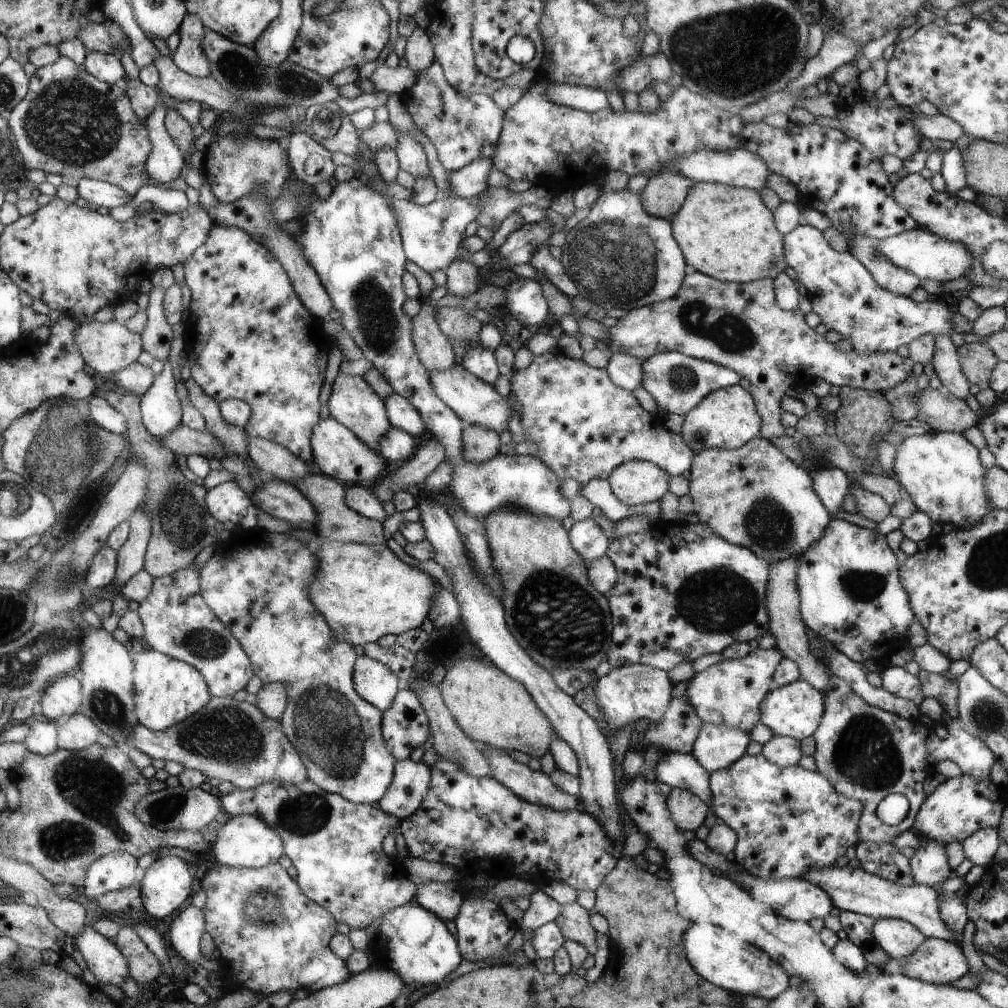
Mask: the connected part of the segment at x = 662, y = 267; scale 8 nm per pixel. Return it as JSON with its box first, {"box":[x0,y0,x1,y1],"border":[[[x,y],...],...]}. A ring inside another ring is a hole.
{"box":[561,190,686,315],"border":[[[630,190],[602,191],[596,204],[572,230],[566,234],[561,263],[566,274],[578,284],[577,291],[604,310],[620,310],[625,315],[637,308],[672,298],[684,286],[686,262],[681,245],[673,235],[669,218],[650,216],[642,204],[642,196]]]}

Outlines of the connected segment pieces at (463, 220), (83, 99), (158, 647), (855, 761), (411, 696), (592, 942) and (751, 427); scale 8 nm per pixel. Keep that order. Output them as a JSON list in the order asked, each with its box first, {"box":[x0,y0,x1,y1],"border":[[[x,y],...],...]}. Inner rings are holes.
[{"box":[387,196,484,276],"border":[[[441,196],[428,206],[418,206],[408,199],[399,200],[391,197],[387,200],[390,202],[390,208],[394,208],[398,228],[401,229],[405,255],[420,266],[427,276],[438,270],[446,270],[458,257],[466,226],[478,218],[484,206],[484,204],[476,206],[476,197],[461,199]]]},{"box":[8,56,152,196],"border":[[[61,56],[54,64],[37,68],[34,75],[29,78],[29,88],[26,96],[24,96],[8,114],[19,161],[23,166],[28,168],[28,170],[42,170],[45,174],[60,174],[60,176],[64,177],[65,181],[90,178],[96,179],[97,181],[109,182],[114,186],[118,186],[118,188],[123,188],[124,192],[130,194],[130,196],[134,196],[140,188],[149,184],[148,180],[151,177],[150,174],[146,172],[146,160],[148,160],[148,155],[152,150],[152,142],[150,142],[146,118],[142,120],[142,118],[134,112],[132,101],[129,96],[126,96],[122,85],[108,84],[106,81],[98,80],[97,77],[85,68],[84,64],[78,64],[65,56]]]},{"box":[137,563,255,697],"border":[[[193,563],[188,568],[174,572],[173,575],[155,578],[150,596],[140,603],[137,613],[144,626],[144,642],[155,651],[185,661],[197,668],[198,672],[201,672],[208,681],[209,691],[215,697],[232,697],[238,690],[245,688],[248,681],[255,675],[252,670],[252,662],[241,644],[209,608],[209,604],[206,604],[201,588],[201,576],[194,568]]]},{"box":[808,638,982,843],"border":[[[817,638],[808,640],[812,656],[822,662],[830,678],[828,688],[822,690],[825,693],[825,712],[813,734],[816,771],[828,778],[842,796],[862,804],[859,841],[892,843],[913,826],[916,813],[927,797],[924,780],[935,772],[935,764],[947,758],[952,758],[952,762],[974,760],[974,748],[978,748],[978,742],[982,740],[966,732],[957,718],[948,722],[948,734],[942,735],[935,728],[922,724],[922,718],[906,720],[868,704],[850,688],[848,682],[828,668],[820,643]],[[892,793],[908,798],[910,812],[900,824],[887,825],[878,818],[876,809],[880,801]]]},{"box":[381,689,431,760],"border":[[[403,689],[397,692],[393,706],[384,712],[384,717],[381,720],[381,733],[385,744],[392,750],[396,760],[410,758],[413,750],[420,748],[422,744],[427,746],[426,740],[430,738],[431,734],[430,723],[424,707],[412,689]]]},{"box":[554,903,596,954],"border":[[[576,903],[562,904],[560,916],[554,920],[566,941],[578,942],[589,954],[596,954],[596,930],[592,927],[588,910]]]},{"box":[681,385,761,454],"border":[[[741,385],[719,388],[706,396],[684,419],[681,435],[694,454],[710,448],[728,450],[740,448],[761,432],[761,415],[754,398]]]}]

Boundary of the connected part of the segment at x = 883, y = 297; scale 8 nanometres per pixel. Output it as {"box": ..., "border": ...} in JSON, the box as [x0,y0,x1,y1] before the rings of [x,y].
{"box":[785,225,954,354],"border":[[[798,225],[786,234],[785,259],[794,270],[794,276],[802,282],[812,312],[821,318],[829,331],[834,330],[844,340],[849,340],[858,354],[898,352],[919,336],[932,334],[937,337],[954,332],[953,312],[946,303],[939,302],[938,298],[917,303],[908,296],[882,288],[861,260],[848,251],[833,250],[822,232],[812,225]]]}

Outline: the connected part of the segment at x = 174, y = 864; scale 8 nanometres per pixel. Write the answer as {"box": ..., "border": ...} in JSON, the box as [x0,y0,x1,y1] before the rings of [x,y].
{"box":[139,857,194,920],"border":[[[162,857],[150,864],[139,877],[143,909],[158,920],[181,910],[192,896],[194,878],[188,863],[179,857]]]}

